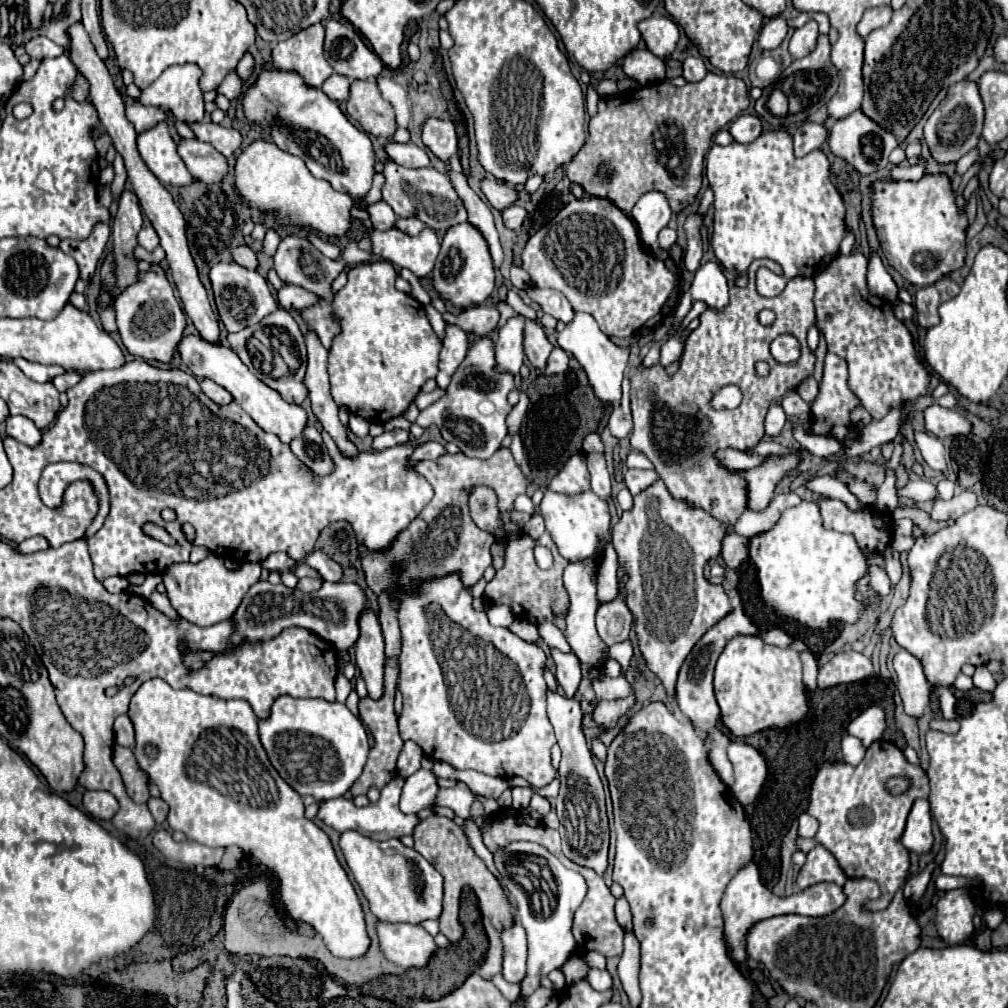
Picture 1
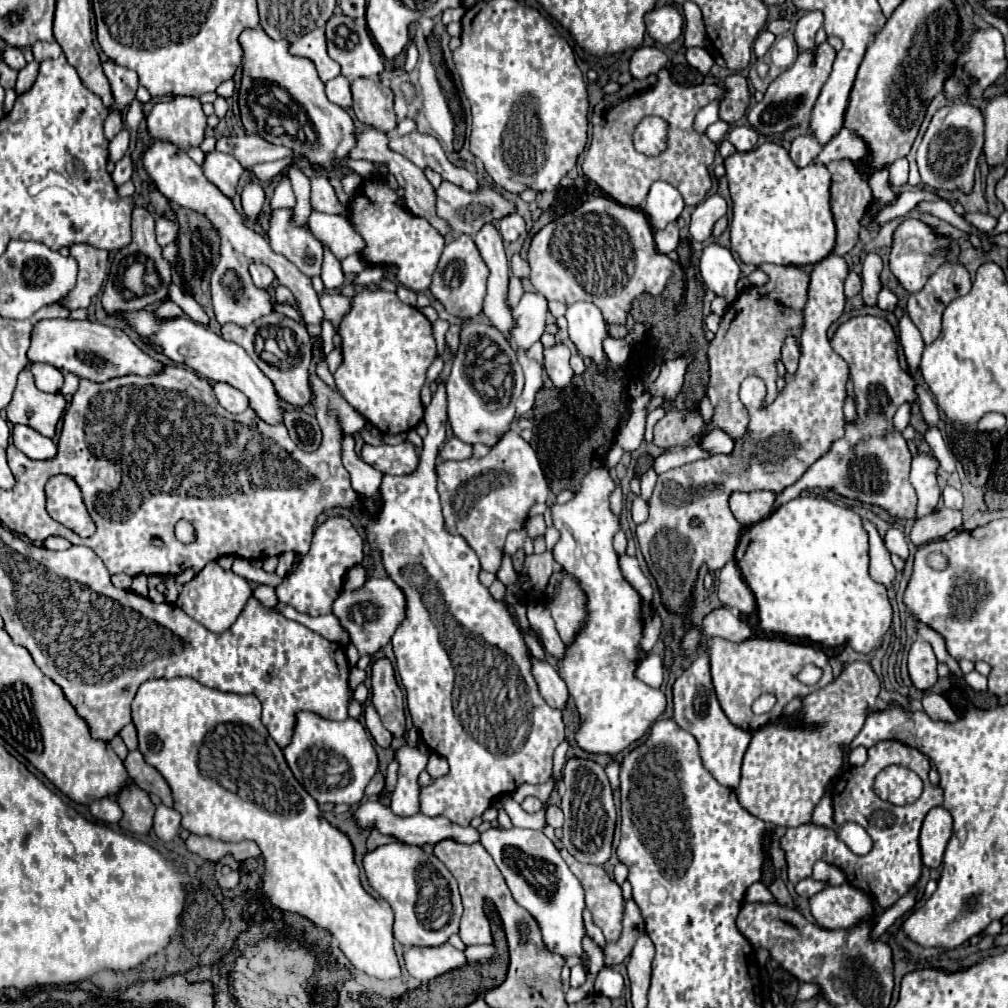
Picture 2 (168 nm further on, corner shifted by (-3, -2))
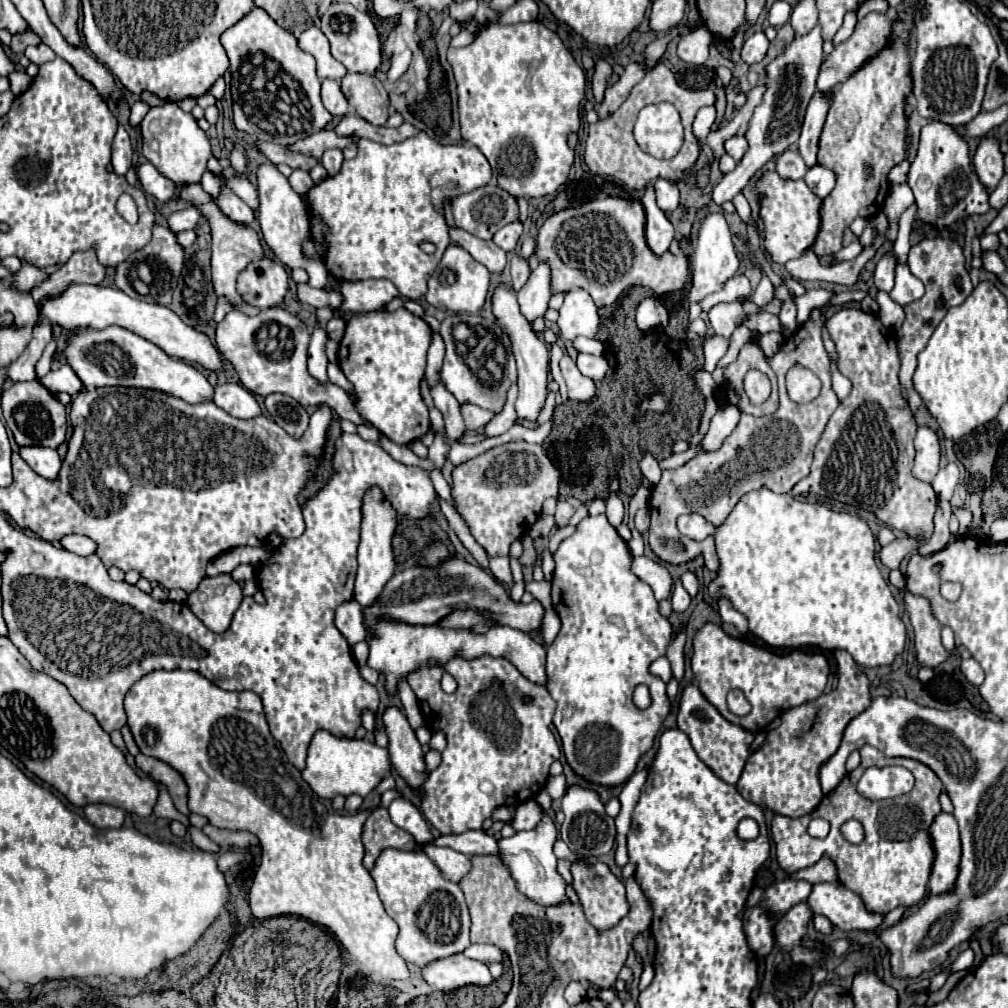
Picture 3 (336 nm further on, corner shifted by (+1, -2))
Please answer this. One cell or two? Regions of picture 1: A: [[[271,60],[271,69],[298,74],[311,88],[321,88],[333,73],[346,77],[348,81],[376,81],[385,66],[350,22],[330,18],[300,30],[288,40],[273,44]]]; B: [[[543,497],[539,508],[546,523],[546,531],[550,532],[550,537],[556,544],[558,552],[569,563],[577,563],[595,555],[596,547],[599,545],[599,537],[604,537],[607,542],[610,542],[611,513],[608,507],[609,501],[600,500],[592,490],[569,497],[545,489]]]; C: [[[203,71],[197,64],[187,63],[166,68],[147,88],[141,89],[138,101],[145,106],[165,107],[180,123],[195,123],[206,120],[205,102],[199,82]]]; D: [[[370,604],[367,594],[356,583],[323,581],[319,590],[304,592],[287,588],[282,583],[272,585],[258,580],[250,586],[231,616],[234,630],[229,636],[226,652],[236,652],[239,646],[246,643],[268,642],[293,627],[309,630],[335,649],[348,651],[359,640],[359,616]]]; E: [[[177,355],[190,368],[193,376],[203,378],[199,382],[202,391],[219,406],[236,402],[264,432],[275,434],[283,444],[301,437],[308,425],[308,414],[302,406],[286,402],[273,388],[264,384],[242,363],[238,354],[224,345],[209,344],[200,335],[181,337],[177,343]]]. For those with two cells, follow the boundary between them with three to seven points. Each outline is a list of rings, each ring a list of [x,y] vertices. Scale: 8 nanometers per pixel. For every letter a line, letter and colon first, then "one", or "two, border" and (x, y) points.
A: two, border (324, 23), (323, 54), (334, 72)
B: one
C: one
D: one
E: two, border (203, 379), (211, 379), (223, 387), (231, 395), (233, 401)

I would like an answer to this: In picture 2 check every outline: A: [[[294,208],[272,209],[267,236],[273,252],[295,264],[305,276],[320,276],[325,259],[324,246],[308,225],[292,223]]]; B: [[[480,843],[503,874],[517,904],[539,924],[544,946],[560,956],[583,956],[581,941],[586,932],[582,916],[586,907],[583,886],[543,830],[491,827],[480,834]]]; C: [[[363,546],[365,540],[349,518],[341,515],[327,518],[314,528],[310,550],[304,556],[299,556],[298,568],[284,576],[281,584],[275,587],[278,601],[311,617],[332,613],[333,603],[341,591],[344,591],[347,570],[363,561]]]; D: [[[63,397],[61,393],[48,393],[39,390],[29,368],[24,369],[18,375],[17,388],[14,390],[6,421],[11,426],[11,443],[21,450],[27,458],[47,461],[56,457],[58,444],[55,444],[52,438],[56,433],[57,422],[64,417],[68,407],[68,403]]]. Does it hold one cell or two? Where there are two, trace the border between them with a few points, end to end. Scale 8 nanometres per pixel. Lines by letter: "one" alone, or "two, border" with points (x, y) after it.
A: one
B: one
C: one
D: two, border (11, 426), (17, 423), (29, 425), (42, 435), (51, 438)

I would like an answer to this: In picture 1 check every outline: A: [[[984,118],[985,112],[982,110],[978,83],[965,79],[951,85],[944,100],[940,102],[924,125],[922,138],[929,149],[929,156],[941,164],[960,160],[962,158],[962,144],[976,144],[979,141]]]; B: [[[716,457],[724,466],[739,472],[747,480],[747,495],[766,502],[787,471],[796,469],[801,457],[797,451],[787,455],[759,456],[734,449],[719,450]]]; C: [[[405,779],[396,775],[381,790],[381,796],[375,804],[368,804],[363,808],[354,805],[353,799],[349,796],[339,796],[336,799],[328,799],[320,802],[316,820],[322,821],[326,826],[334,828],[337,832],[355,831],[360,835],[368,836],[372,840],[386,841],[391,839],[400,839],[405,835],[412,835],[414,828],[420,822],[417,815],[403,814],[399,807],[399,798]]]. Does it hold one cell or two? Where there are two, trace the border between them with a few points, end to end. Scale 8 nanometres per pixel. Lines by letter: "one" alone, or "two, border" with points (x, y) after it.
A: one
B: two, border (771, 456), (763, 464), (738, 471)
C: one

